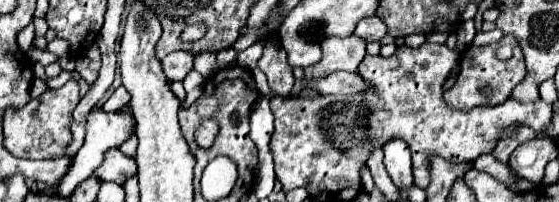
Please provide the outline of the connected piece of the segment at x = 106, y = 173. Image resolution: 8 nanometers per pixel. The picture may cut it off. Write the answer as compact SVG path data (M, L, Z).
M118 148L106 152L104 162L94 170L94 176L102 182L118 182L124 184L130 176L136 174L136 160L124 156Z

